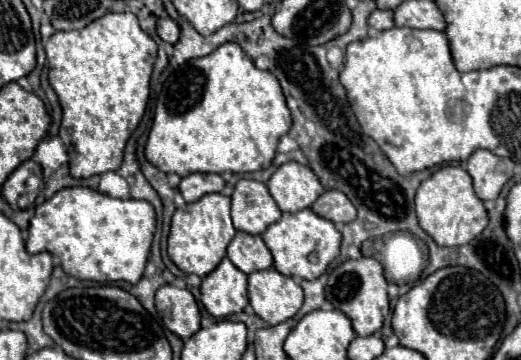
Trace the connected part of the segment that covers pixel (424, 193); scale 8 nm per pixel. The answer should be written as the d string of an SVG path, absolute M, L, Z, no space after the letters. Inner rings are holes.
M444 166L424 180L416 192L416 214L420 226L438 246L464 246L488 226L484 202L474 194L472 176L460 166Z

